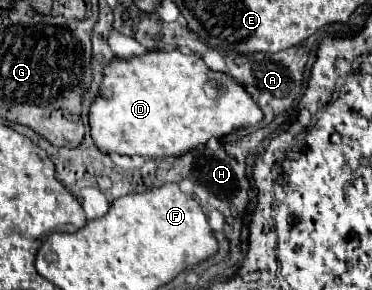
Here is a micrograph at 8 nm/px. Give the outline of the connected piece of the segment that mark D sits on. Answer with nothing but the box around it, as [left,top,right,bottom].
[89,50,263,158]

